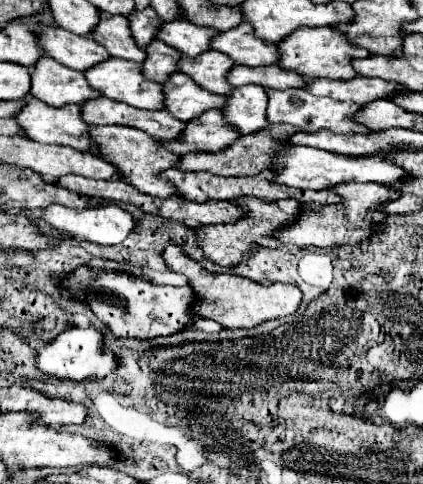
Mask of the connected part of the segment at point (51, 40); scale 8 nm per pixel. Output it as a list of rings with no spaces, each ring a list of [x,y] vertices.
[[[59,26],[39,28],[39,44],[43,44],[45,54],[53,60],[83,72],[111,58],[107,50],[99,46],[93,38],[79,38],[75,34],[67,34],[67,30]]]

